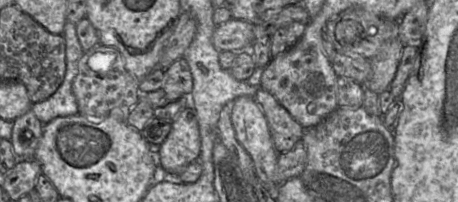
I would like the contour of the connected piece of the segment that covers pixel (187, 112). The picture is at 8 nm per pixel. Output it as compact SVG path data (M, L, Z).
M190 104L172 120L168 136L156 149L160 168L173 175L179 175L190 163L199 159L199 124L196 111Z

